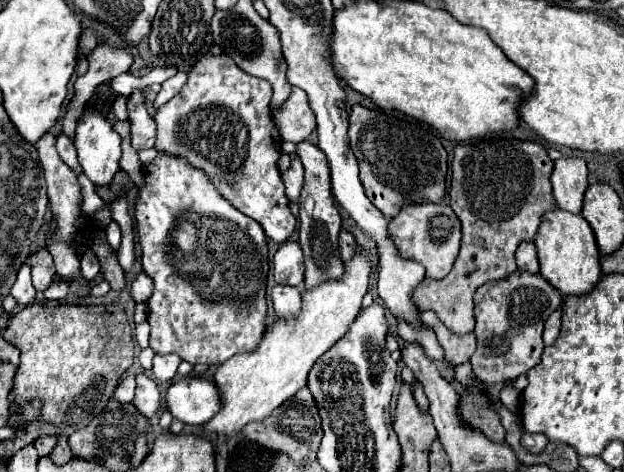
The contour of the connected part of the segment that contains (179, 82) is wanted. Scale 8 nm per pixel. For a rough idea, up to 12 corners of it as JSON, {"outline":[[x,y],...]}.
{"outline":[[177,72],[173,78],[161,84],[155,110],[161,104],[177,96],[187,82],[185,72]]}

